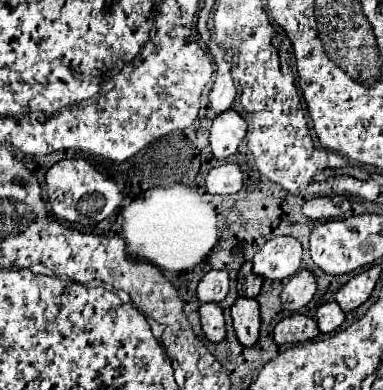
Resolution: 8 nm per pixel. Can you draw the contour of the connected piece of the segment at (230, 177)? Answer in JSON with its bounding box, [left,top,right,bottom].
[206,164,242,194]

